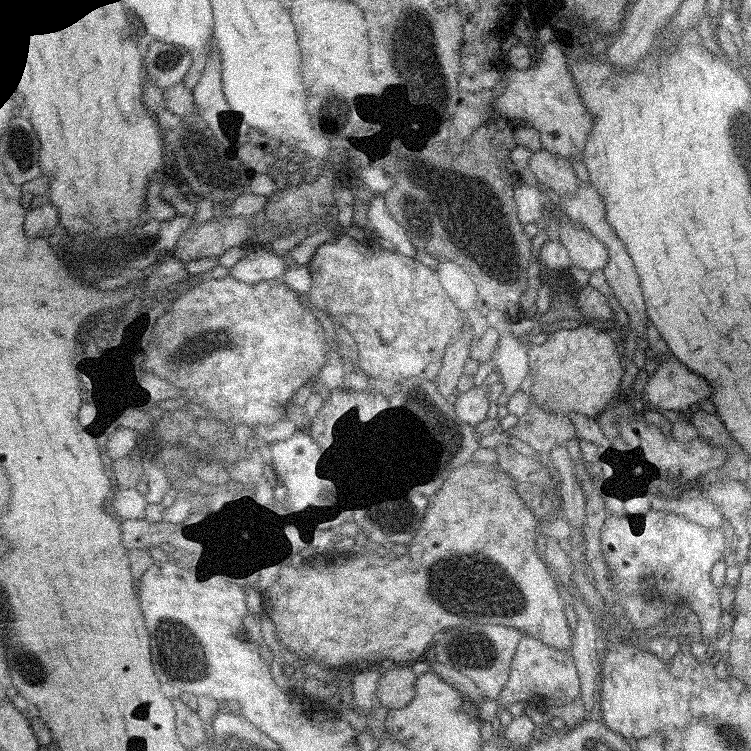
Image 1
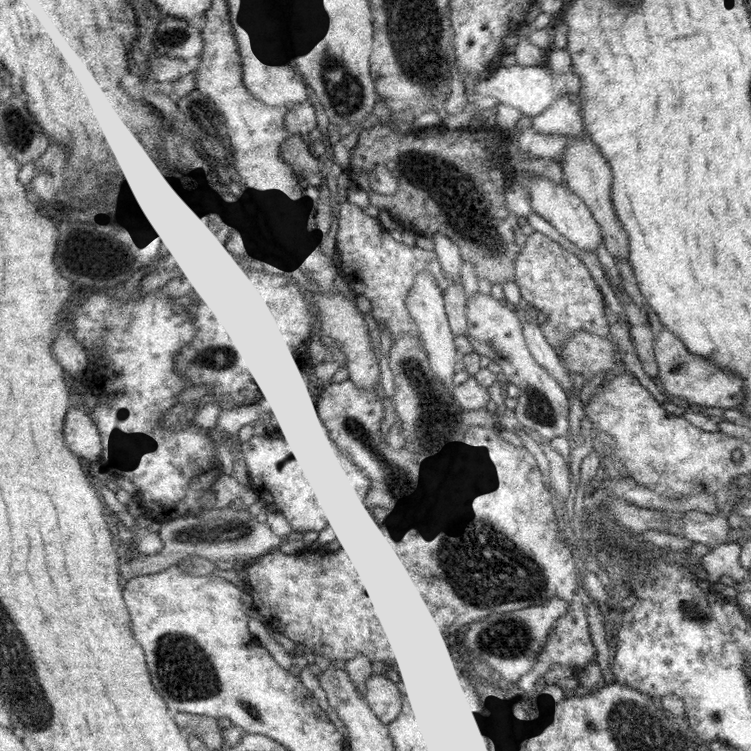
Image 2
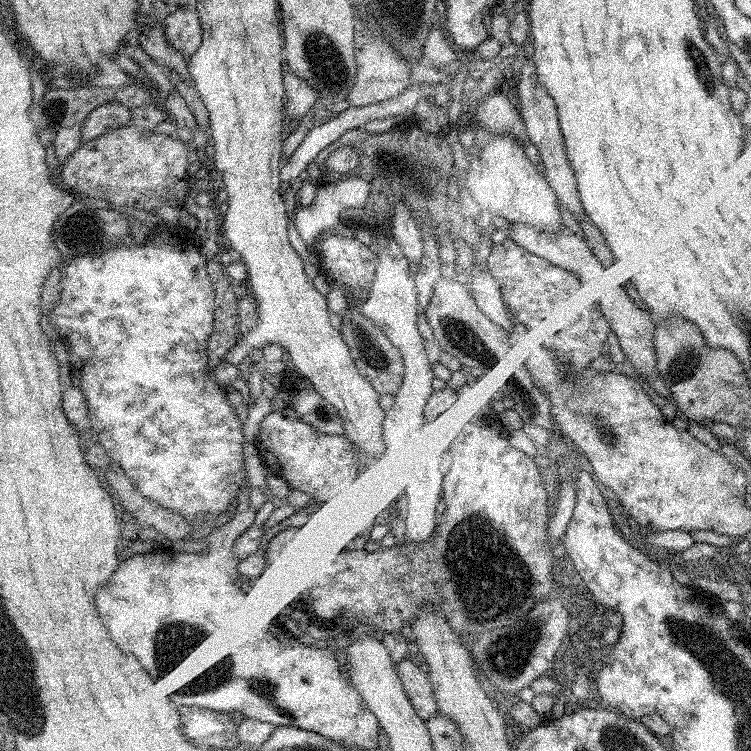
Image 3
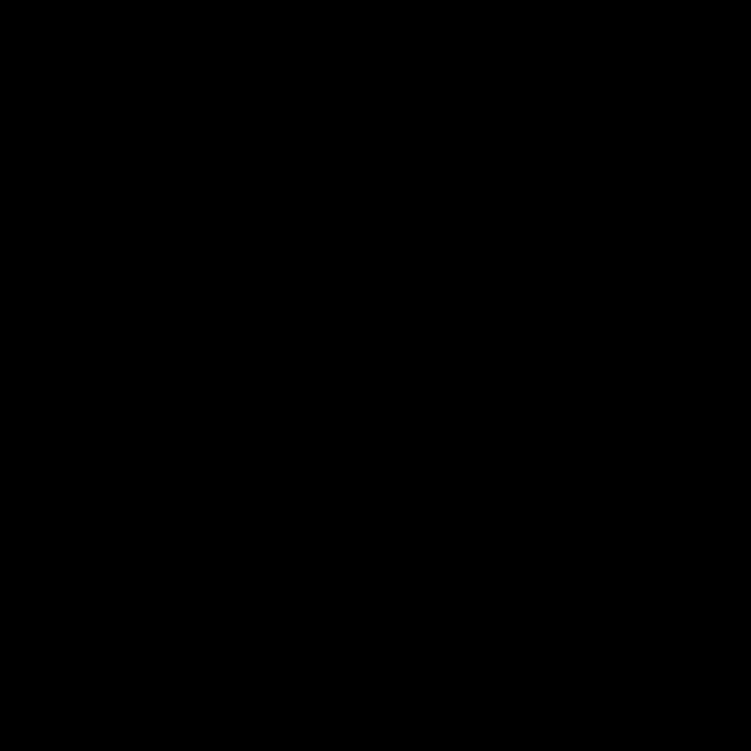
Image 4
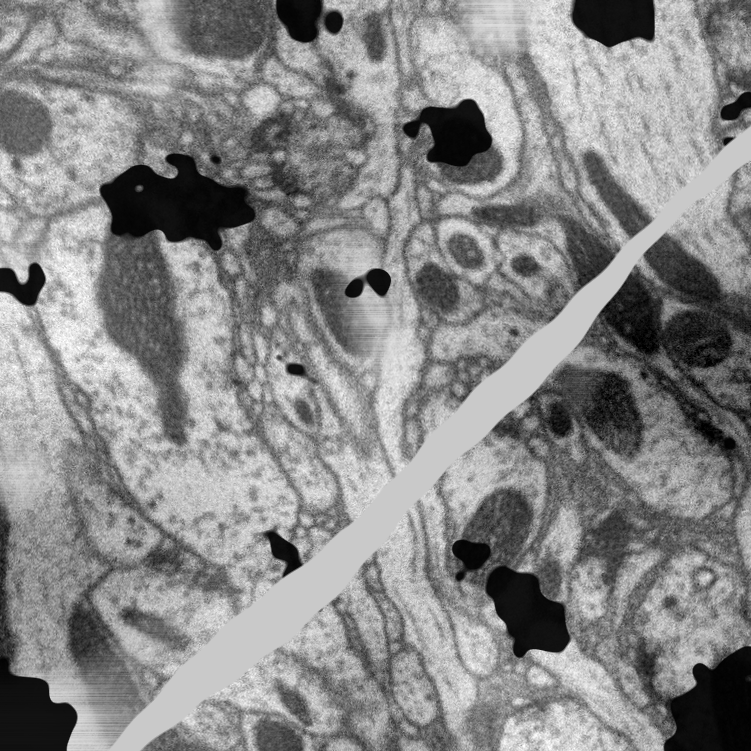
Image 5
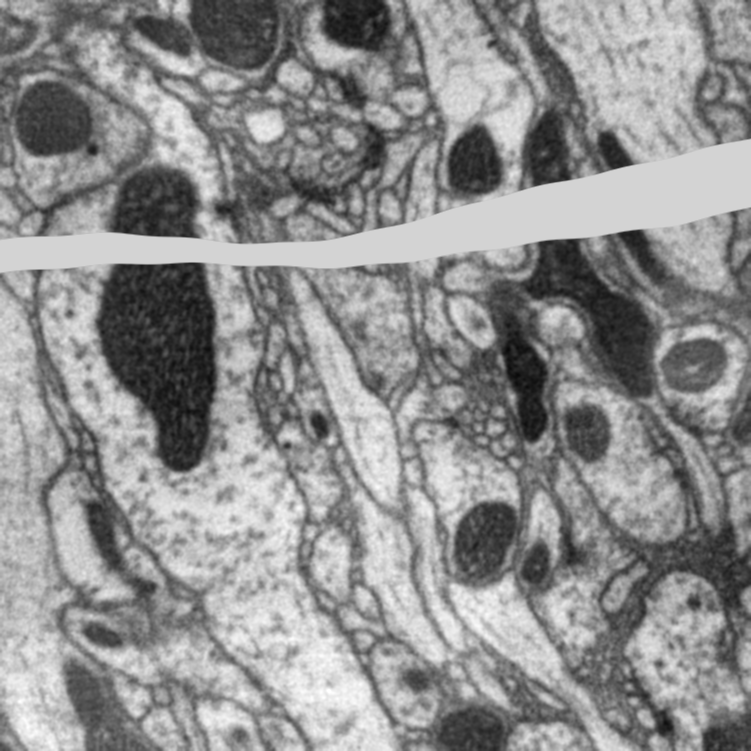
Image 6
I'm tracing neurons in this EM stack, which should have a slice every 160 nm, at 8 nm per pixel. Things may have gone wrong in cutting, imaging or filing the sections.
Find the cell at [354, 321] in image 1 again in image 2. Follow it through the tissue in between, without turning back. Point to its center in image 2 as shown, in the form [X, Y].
[373, 265]

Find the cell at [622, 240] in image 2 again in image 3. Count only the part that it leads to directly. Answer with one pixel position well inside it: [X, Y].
[540, 114]

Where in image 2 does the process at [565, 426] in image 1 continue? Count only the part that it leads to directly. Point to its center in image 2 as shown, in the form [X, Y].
[494, 332]

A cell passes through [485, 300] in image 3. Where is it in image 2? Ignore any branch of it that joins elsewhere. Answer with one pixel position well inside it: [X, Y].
[541, 352]

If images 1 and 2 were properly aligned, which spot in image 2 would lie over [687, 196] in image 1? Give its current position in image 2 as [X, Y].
[706, 189]

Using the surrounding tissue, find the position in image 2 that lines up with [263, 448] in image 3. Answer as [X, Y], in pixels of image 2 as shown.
[254, 471]

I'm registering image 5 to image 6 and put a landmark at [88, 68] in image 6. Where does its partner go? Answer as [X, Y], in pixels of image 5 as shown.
[44, 72]

